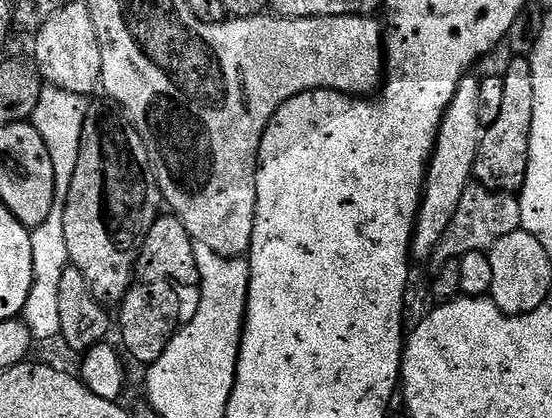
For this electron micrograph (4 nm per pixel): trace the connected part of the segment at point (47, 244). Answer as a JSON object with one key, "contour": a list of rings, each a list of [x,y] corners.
{"contour":[[[44,84],[41,99],[37,99],[37,111],[33,111],[30,124],[45,139],[49,147],[49,159],[53,159],[55,176],[55,202],[49,219],[31,230],[33,243],[33,287],[23,308],[21,319],[29,327],[36,342],[56,340],[61,331],[61,275],[71,265],[69,247],[65,247],[65,203],[69,195],[69,183],[73,183],[73,171],[77,171],[77,155],[81,151],[81,131],[85,127],[89,101],[73,91],[61,91],[61,87]]]}

